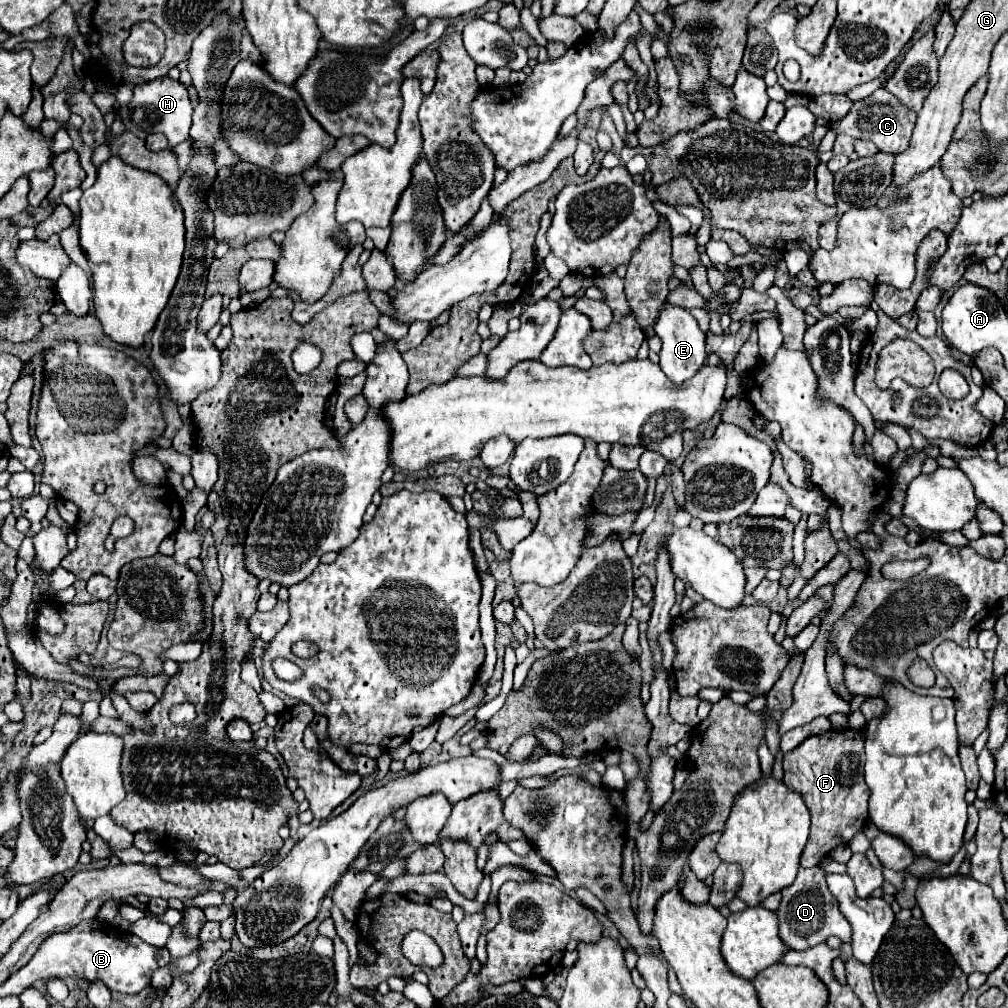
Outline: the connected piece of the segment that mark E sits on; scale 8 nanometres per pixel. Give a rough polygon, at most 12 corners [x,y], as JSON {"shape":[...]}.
{"shape":[[665,304],[655,332],[661,370],[673,384],[707,358],[705,334],[681,306]]}

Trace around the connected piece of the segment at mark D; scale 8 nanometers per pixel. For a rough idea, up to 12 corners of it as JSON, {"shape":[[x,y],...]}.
{"shape":[[799,868],[785,888],[779,932],[791,950],[829,936],[851,942],[825,872]]}

